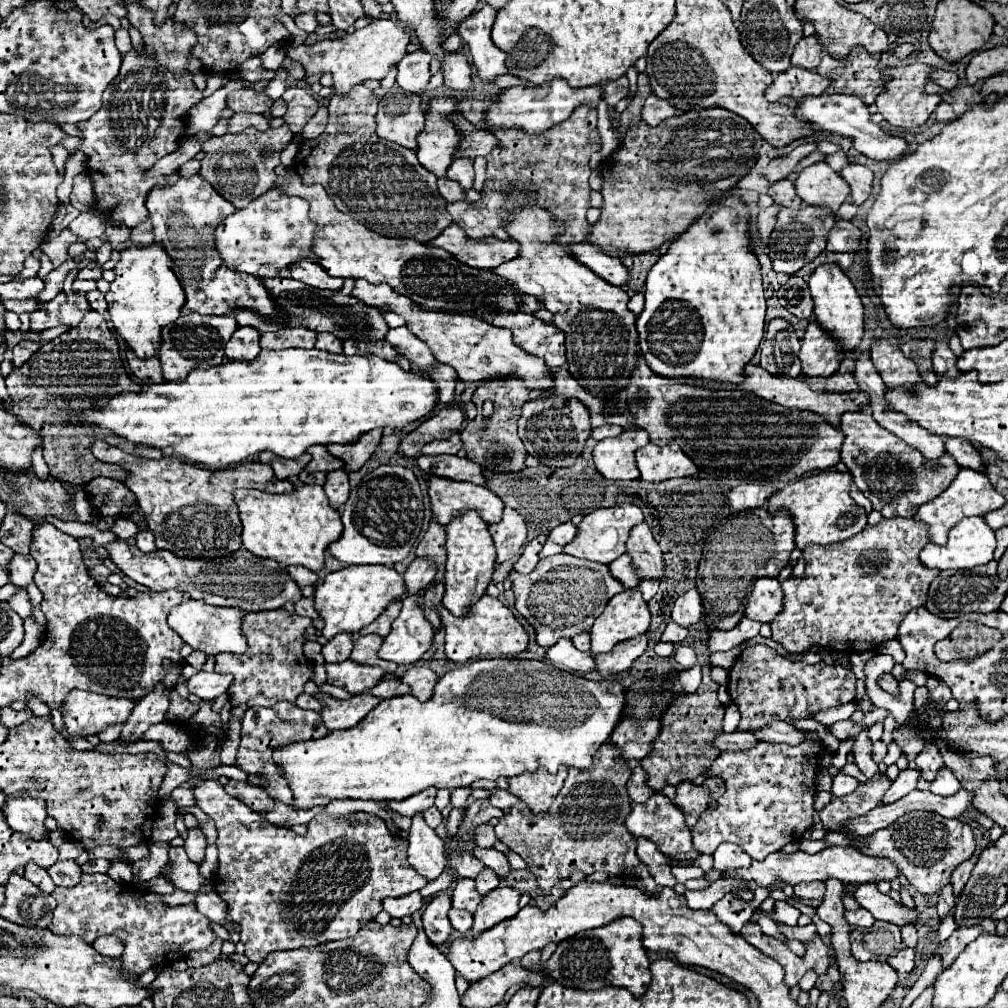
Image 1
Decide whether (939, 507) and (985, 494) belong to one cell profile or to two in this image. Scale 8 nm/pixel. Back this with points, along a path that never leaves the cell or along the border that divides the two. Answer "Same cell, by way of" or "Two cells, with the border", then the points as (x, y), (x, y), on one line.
Same cell, by way of (953, 506)

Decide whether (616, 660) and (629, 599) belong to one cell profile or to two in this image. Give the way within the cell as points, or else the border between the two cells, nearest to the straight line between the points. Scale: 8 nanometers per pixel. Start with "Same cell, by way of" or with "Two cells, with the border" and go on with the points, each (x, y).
Two cells, with the border (595, 657), (598, 654), (611, 652), (614, 646), (617, 646), (619, 643), (647, 633)

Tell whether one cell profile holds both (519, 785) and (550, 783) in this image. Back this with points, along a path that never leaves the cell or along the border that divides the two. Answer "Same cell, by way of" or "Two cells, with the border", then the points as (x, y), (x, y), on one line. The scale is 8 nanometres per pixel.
Same cell, by way of (535, 787)

